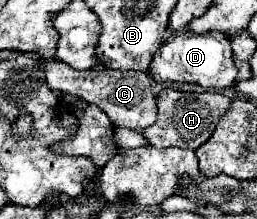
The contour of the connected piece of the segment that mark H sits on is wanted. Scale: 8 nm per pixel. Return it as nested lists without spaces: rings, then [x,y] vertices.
[[[163,88],[157,98],[157,122],[141,128],[143,138],[151,146],[165,148],[165,146],[177,146],[177,148],[199,148],[199,144],[207,142],[211,132],[215,130],[215,124],[219,122],[219,116],[229,108],[229,98],[219,92],[181,92],[173,88]]]

